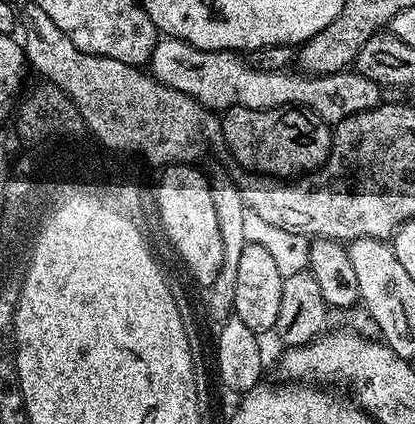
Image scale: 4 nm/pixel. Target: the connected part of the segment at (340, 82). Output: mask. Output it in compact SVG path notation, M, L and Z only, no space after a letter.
M169 36L159 37L154 45L148 70L158 82L192 96L200 105L215 112L225 112L233 106L253 110L305 108L309 113L318 114L326 123L337 124L348 116L371 110L383 101L383 91L378 83L357 72L313 75L305 72L290 74L286 70L258 70L241 53L201 50Z

